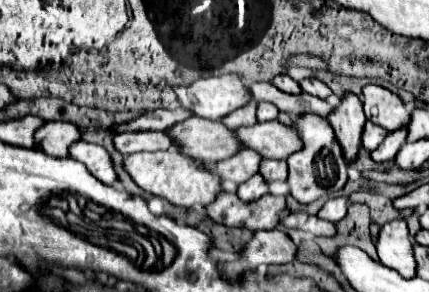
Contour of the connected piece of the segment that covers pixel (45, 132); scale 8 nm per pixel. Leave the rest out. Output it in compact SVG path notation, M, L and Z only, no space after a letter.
M46 122L36 130L36 148L54 158L68 158L70 146L80 140L80 128L72 122Z

